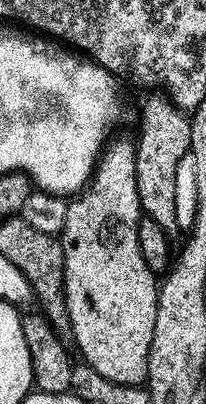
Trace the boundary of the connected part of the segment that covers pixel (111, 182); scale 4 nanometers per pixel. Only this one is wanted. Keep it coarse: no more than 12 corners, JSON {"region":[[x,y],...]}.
{"region":[[131,139],[103,149],[58,246],[79,359],[143,385],[158,276]]}

